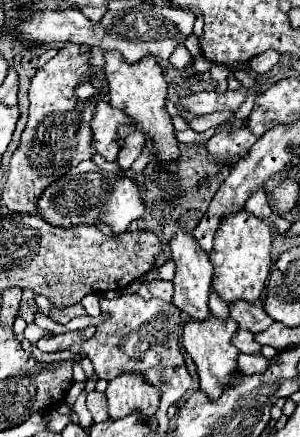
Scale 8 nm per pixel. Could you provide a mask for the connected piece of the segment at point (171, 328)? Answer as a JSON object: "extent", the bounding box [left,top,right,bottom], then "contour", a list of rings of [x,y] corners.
{"extent":[81,295,191,411],"contour":[[[119,295],[113,299],[101,297],[101,315],[109,317],[99,323],[95,335],[81,345],[95,367],[95,375],[111,381],[121,373],[139,373],[149,385],[161,391],[159,411],[167,411],[175,405],[191,385],[191,375],[179,351],[179,333],[183,327],[181,311],[161,299],[145,301],[141,295]]]}

